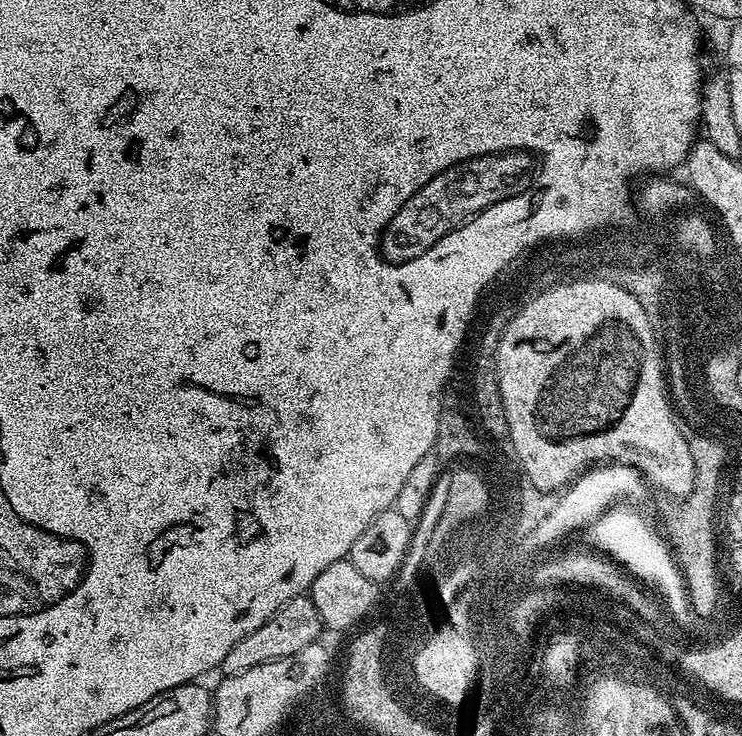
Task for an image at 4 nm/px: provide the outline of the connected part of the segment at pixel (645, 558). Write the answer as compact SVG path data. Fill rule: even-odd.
M617 502L609 507L586 528L588 540L592 544L590 546L622 566L637 581L656 591L669 609L674 608L671 621L677 625L680 623L681 631L690 629L696 614L690 611L688 590L681 574L680 562L661 529L657 529L636 509L638 508L628 502Z

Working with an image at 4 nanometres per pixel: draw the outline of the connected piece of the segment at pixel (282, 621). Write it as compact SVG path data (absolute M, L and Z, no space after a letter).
M311 595L296 596L283 604L262 626L258 626L254 634L246 634L246 638L242 638L242 642L238 642L238 646L234 646L230 654L226 654L219 671L224 676L233 676L259 664L293 656L298 654L298 650L306 650L306 646L317 643L321 639L320 632L322 633L322 625L318 606L314 606Z

